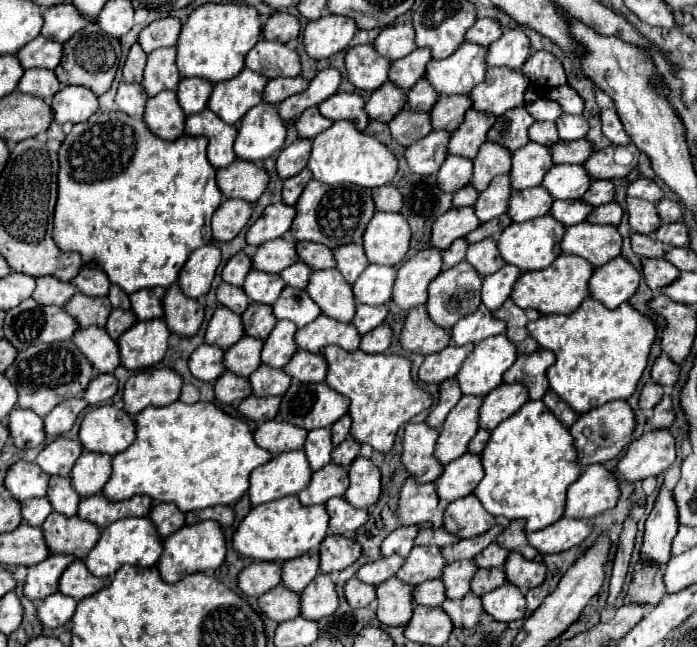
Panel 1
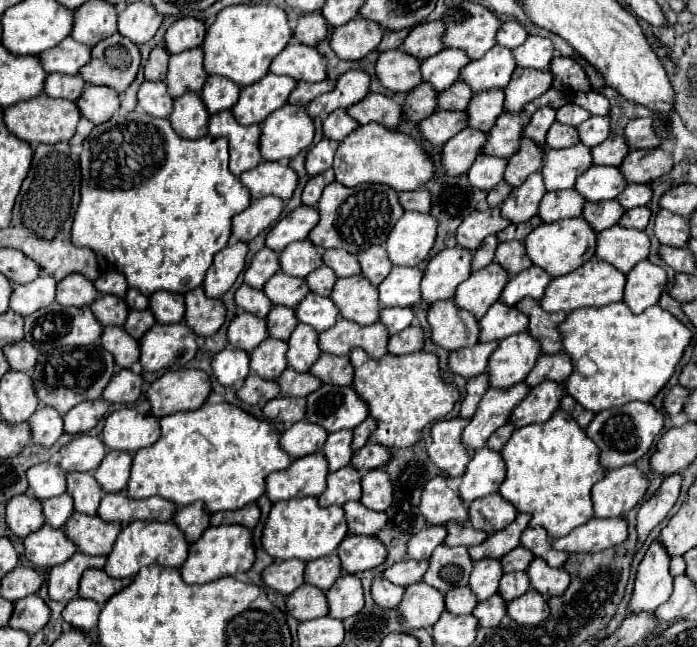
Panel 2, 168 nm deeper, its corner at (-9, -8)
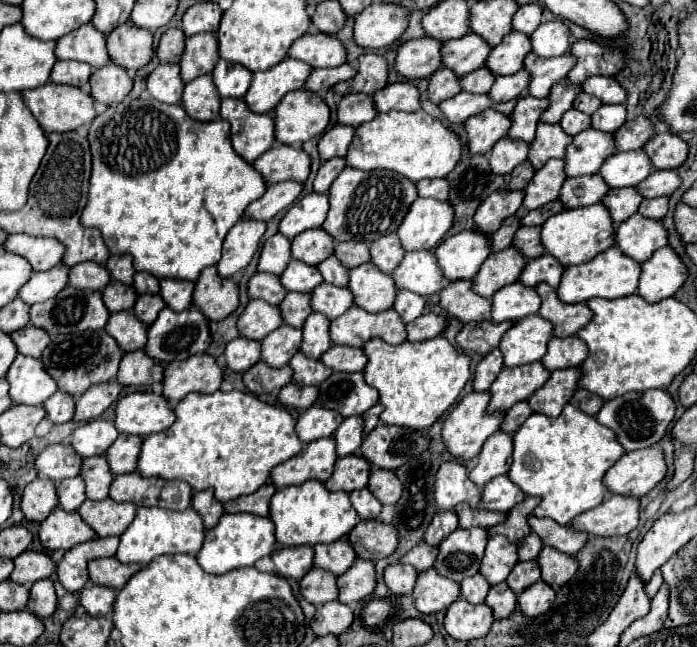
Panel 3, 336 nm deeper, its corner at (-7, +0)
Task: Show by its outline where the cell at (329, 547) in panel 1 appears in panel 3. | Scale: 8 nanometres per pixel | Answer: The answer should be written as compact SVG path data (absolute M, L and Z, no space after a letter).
M360 520L346 538L356 552L356 558L364 560L388 558L398 546L396 528L380 520Z

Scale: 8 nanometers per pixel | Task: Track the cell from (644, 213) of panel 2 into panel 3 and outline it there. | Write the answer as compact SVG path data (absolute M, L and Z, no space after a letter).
M652 198L652 200L642 200L642 204L638 206L638 214L646 216L646 218L654 218L660 220L668 210L668 198Z

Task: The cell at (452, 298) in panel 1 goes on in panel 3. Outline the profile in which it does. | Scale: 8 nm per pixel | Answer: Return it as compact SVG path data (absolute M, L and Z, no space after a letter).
M512 246L502 252L494 252L486 258L478 274L472 278L472 290L476 294L482 294L482 298L492 298L496 290L518 280L524 264L524 256Z

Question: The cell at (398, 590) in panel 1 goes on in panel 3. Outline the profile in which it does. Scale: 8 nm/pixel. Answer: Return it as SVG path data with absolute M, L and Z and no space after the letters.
M430 568L418 574L412 596L420 614L434 614L446 610L460 596L460 584L450 582Z

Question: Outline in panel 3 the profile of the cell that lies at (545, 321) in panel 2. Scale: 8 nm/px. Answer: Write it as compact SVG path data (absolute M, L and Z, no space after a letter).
M538 284L534 288L542 300L540 306L540 316L548 322L552 322L554 330L552 334L558 338L566 338L566 336L574 336L582 326L586 326L592 318L592 312L588 310L586 304L580 306L566 306L564 302L558 300L556 290L550 288L548 284Z

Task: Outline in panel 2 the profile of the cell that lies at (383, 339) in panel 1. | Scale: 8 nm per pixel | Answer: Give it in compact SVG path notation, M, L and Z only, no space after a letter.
M408 326L400 334L394 334L388 342L390 354L412 354L422 350L424 346L424 330L418 326Z

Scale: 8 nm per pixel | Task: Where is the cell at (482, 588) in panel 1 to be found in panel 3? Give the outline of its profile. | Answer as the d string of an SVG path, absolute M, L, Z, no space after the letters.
M528 560L528 562L518 562L518 564L512 568L506 584L512 588L512 592L520 594L520 592L524 592L530 584L534 584L534 582L538 582L538 580L540 580L540 568L538 568L536 560Z

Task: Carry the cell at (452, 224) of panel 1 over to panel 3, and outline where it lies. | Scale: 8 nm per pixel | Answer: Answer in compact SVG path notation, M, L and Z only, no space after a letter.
M498 190L490 194L476 210L474 224L482 234L494 234L502 220L516 214L516 210L522 206L524 192L512 192L512 190Z

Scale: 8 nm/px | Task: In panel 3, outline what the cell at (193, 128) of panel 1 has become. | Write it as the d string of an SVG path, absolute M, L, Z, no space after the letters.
M224 98L220 118L230 122L232 146L246 162L254 162L274 144L274 120L270 114L256 114L248 110L242 100Z

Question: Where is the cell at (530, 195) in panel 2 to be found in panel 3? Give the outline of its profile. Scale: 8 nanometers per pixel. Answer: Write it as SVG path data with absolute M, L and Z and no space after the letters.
M548 160L540 170L536 170L536 174L532 176L532 182L528 182L528 186L524 188L522 206L526 210L536 210L556 200L564 180L566 180L564 160Z

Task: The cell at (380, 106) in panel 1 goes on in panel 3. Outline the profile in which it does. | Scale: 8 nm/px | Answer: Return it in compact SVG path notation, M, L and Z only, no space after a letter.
M438 68L430 78L428 78L428 100L432 104L440 104L448 98L452 98L454 94L460 92L460 86L458 86L458 78L454 76L452 70L448 68Z

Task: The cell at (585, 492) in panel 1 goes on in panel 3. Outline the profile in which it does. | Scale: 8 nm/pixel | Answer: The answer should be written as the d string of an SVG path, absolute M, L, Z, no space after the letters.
M658 446L626 452L604 474L604 486L612 494L640 498L650 492L666 474L666 462Z

